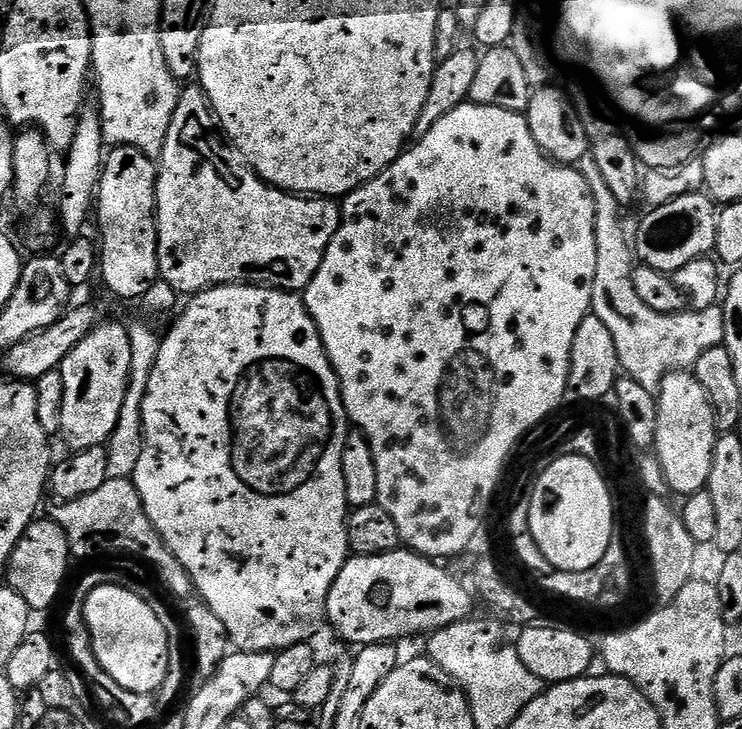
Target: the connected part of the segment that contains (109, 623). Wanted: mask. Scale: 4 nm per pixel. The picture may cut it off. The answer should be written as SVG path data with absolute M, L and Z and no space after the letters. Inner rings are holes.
M117 584L90 590L84 602L84 626L92 641L92 653L118 686L134 694L152 696L159 693L168 677L170 646L166 646L166 630L158 622L154 610L146 606L139 592L131 592Z

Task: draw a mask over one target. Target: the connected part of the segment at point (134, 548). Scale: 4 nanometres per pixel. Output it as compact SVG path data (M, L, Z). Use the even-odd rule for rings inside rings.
M109 478L102 486L98 486L98 490L94 490L94 494L65 500L55 506L57 508L50 512L51 519L66 534L68 551L73 557L92 556L95 552L129 552L132 556L141 556L146 563L156 567L161 582L168 587L169 597L177 596L178 599L187 601L187 596L193 595L190 574L165 546L158 530L154 530L142 506L142 498L131 479Z

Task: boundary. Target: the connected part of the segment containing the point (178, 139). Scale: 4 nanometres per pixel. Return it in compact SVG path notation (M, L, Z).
M193 86L193 88L185 87L181 91L178 106L170 118L170 130L166 130L162 154L158 157L158 171L156 173L156 257L160 267L159 279L165 280L177 294L205 292L208 288L214 287L215 284L258 284L265 288L281 288L284 292L303 293L304 289L308 287L308 283L314 278L314 274L324 257L324 251L330 246L330 242L338 230L341 205L332 198L301 196L283 192L281 188L274 188L272 185L264 183L251 168L237 159L233 149L221 139L213 124L214 116L209 109L203 91L196 86Z

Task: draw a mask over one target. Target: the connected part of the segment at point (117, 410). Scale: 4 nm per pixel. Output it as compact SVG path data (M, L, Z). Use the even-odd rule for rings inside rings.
M107 322L97 324L82 342L78 342L78 346L74 346L74 350L70 350L70 354L66 354L58 369L64 387L58 436L69 444L69 449L81 452L107 445L122 414L131 357L128 328Z

